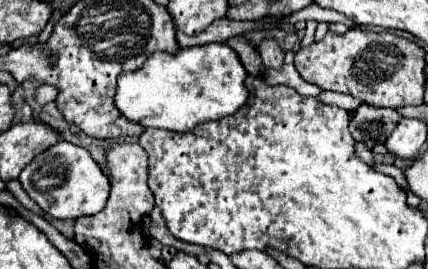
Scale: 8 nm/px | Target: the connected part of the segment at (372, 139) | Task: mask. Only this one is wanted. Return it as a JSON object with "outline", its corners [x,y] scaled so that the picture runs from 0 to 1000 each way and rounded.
{"outline":[[[846,383],[818,450],[818,494],[827,524],[869,554],[883,532],[902,532],[902,509],[911,509],[935,442],[939,435],[921,405],[888,405]]]}

